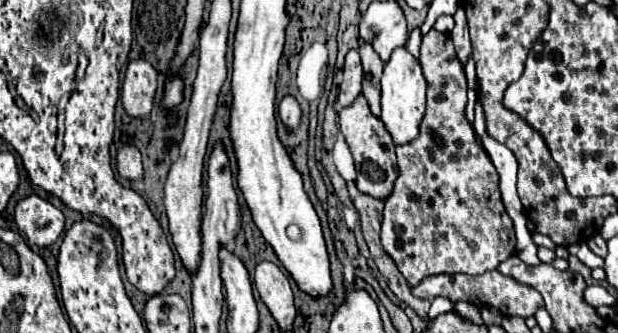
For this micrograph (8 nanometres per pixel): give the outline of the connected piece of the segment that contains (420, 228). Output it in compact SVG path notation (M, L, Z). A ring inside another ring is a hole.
M431 29L423 37L419 63L427 81L427 113L421 121L421 133L417 141L397 147L399 175L393 193L385 201L381 223L383 247L395 259L409 285L419 285L425 277L439 273L483 275L497 269L499 263L509 259L515 251L515 229L501 201L497 171L485 149L475 141L473 127L465 119L467 81L465 71L457 61L451 37Z

